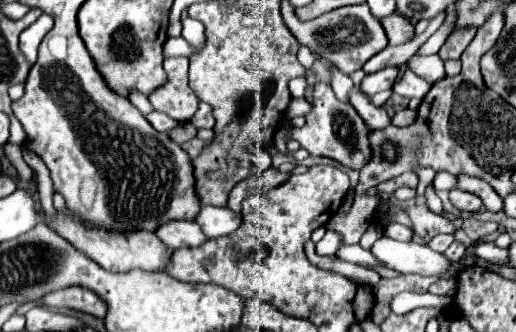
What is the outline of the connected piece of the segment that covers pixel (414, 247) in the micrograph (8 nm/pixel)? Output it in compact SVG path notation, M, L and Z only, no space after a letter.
M381 236L371 252L387 266L401 274L421 274L421 276L443 276L451 270L451 260L443 252L431 250L427 244L417 242L397 242Z

